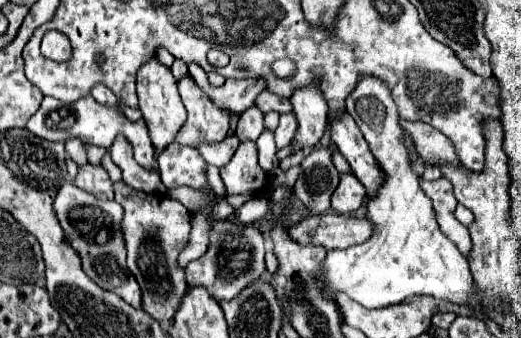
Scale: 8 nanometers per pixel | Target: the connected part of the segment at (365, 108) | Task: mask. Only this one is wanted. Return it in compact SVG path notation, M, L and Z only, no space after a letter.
M361 76L347 98L347 112L361 128L383 172L383 182L373 196L367 196L367 218L373 224L371 238L363 244L327 252L319 270L319 278L327 290L325 296L337 298L337 292L345 292L365 308L393 306L413 294L477 306L469 262L457 246L441 234L433 202L421 190L421 176L411 168L405 130L401 130L401 116L393 96L389 96L389 86L385 86L381 78Z

